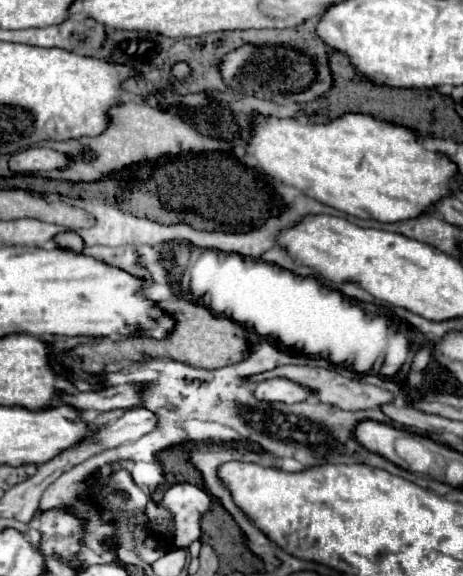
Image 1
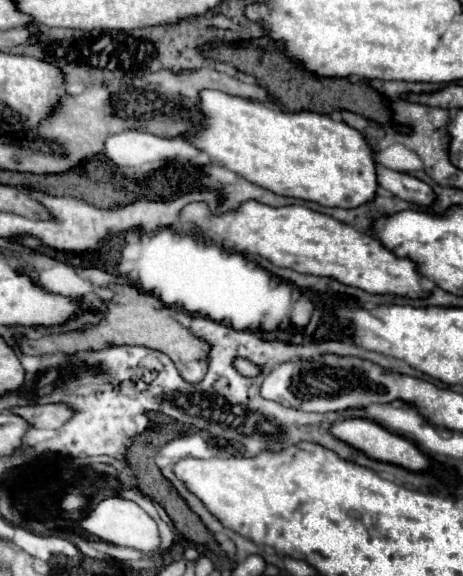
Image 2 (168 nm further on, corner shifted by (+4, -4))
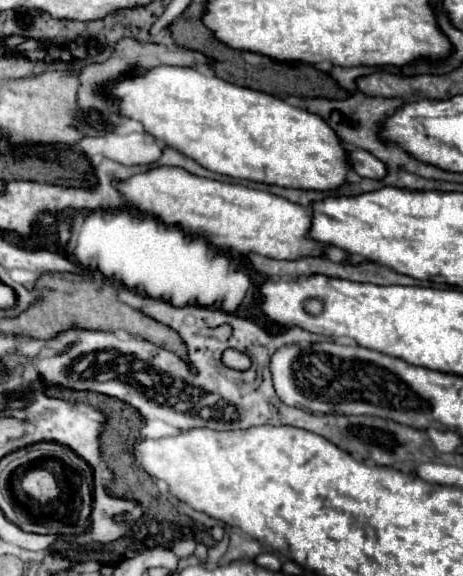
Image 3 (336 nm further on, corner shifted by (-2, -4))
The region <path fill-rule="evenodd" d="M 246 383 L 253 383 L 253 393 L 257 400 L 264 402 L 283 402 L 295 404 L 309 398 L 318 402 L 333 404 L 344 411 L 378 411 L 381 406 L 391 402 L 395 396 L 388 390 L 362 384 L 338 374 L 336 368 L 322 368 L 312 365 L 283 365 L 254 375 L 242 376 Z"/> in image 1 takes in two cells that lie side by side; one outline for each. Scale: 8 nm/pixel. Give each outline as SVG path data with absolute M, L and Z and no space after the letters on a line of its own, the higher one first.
M283 365L262 373L242 376L243 381L253 384L263 382L263 380L271 380L271 378L287 378L291 382L301 384L304 388L311 389L311 399L326 404L333 404L333 406L341 408L344 411L378 411L381 406L391 402L395 398L393 393L388 390L345 378L345 376L338 374L336 368L326 369L312 365Z
M271 378L254 384L254 397L264 402L283 402L295 404L311 397L311 389L304 388L301 384L291 382L287 378Z

